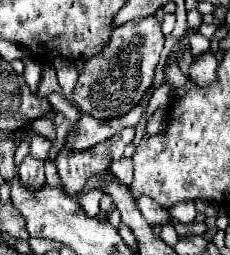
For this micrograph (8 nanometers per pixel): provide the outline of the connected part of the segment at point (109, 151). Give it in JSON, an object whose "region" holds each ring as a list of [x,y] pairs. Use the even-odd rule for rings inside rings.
{"region":[[[124,128],[116,136],[108,138],[106,142],[90,150],[72,152],[72,154],[62,150],[60,156],[56,158],[56,168],[64,190],[68,194],[80,192],[92,174],[108,170],[112,160],[122,158],[122,152],[132,142],[132,138],[134,138],[134,128]]]}

